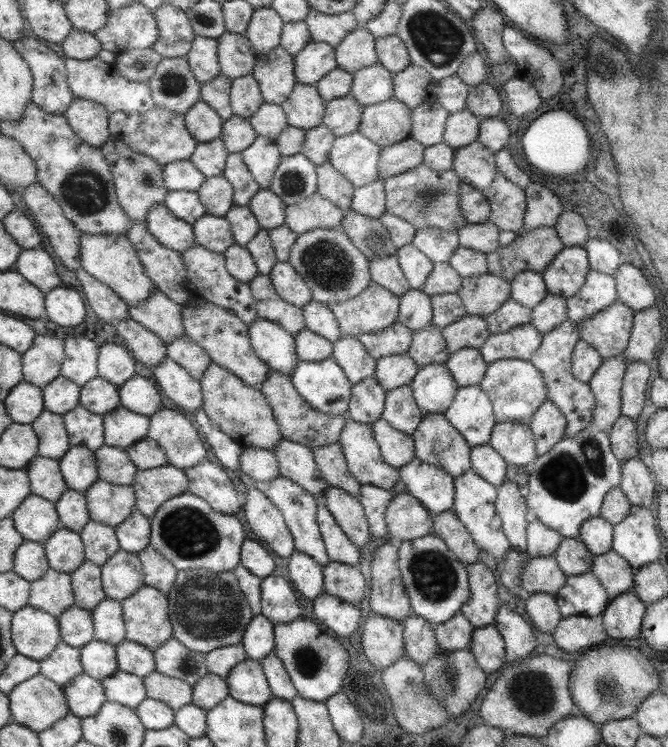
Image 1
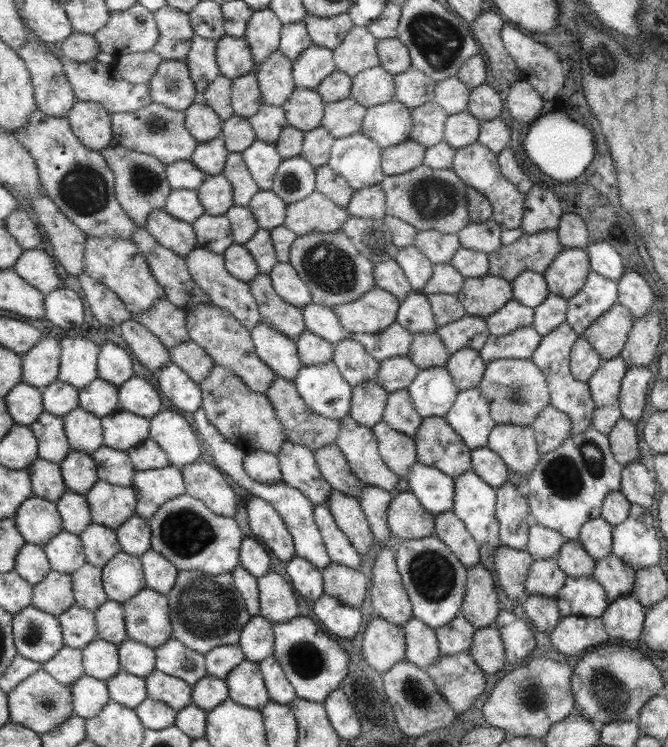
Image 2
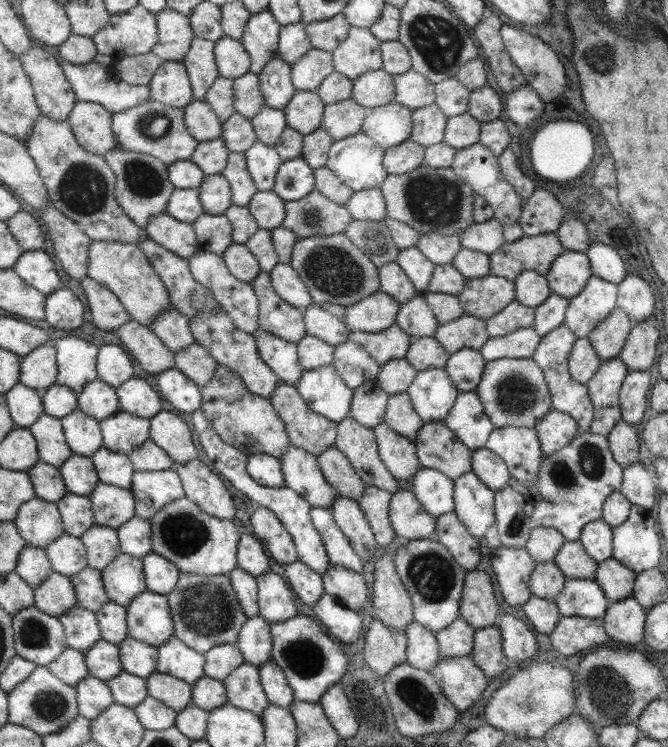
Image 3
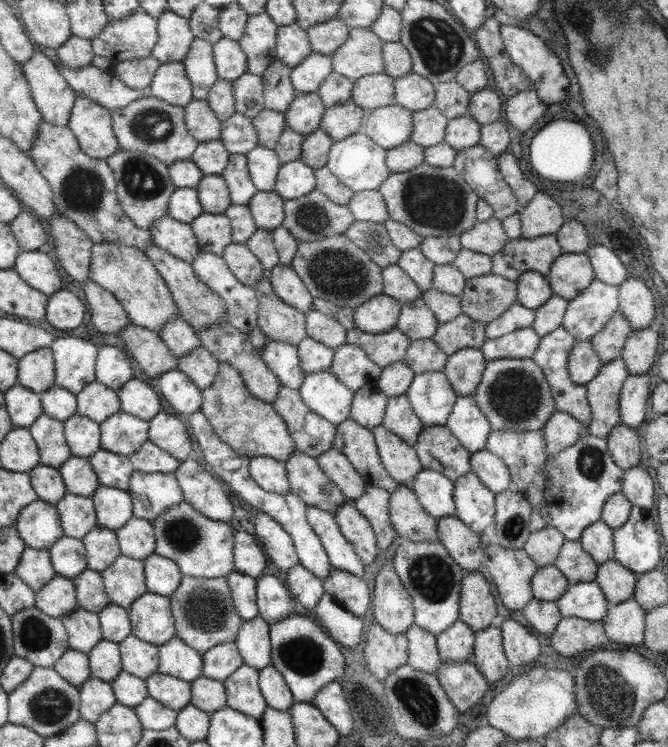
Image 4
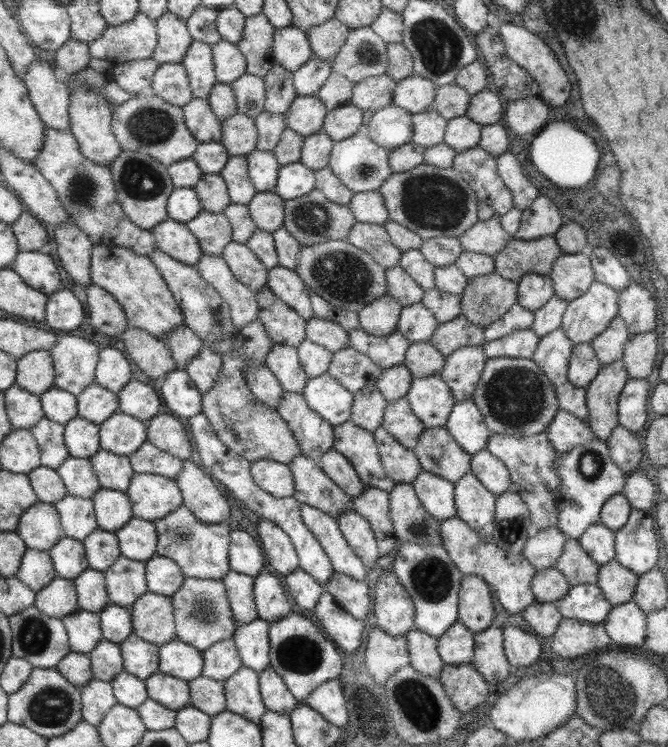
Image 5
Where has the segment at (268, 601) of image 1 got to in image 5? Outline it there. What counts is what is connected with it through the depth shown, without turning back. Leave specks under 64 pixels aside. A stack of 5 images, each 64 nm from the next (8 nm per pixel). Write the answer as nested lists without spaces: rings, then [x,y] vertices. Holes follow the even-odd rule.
[[[265,569],[256,577],[254,593],[257,612],[263,620],[275,622],[293,612],[293,604],[287,588],[281,584],[278,576],[273,576]]]

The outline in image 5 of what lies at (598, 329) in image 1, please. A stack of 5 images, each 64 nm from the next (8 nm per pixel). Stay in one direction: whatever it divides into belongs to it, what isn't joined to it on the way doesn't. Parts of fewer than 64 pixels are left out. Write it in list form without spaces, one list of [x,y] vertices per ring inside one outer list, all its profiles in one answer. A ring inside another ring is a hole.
[[[615,315],[605,329],[591,340],[595,359],[601,366],[622,359],[623,345],[629,335],[621,317]]]

